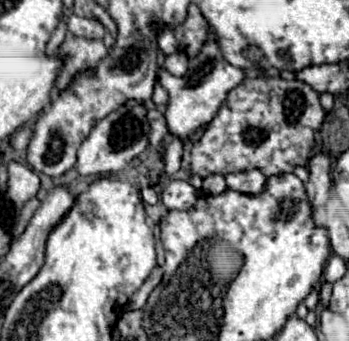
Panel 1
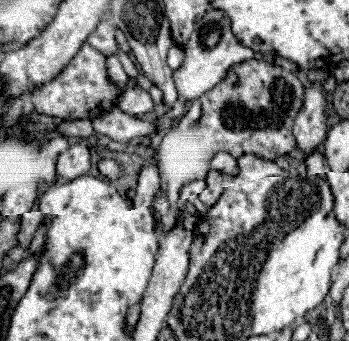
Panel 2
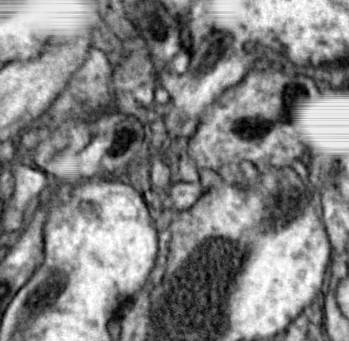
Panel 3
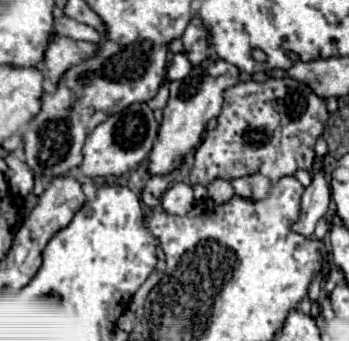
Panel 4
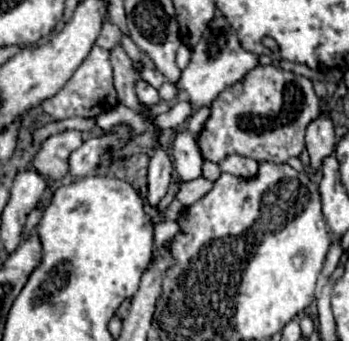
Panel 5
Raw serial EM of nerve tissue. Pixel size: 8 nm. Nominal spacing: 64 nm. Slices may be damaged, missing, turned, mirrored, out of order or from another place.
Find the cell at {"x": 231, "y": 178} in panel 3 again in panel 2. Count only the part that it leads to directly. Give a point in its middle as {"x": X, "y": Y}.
{"x": 221, "y": 163}

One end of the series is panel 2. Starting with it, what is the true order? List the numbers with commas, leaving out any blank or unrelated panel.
2, 5, 3, 1, 4

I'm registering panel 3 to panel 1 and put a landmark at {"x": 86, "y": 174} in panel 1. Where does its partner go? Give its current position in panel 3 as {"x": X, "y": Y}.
{"x": 90, "y": 175}

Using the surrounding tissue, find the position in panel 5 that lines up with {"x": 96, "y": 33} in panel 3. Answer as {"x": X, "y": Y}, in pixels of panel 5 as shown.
{"x": 97, "y": 29}

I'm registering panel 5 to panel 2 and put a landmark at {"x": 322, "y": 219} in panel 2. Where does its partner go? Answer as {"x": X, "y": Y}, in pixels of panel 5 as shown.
{"x": 313, "y": 217}

